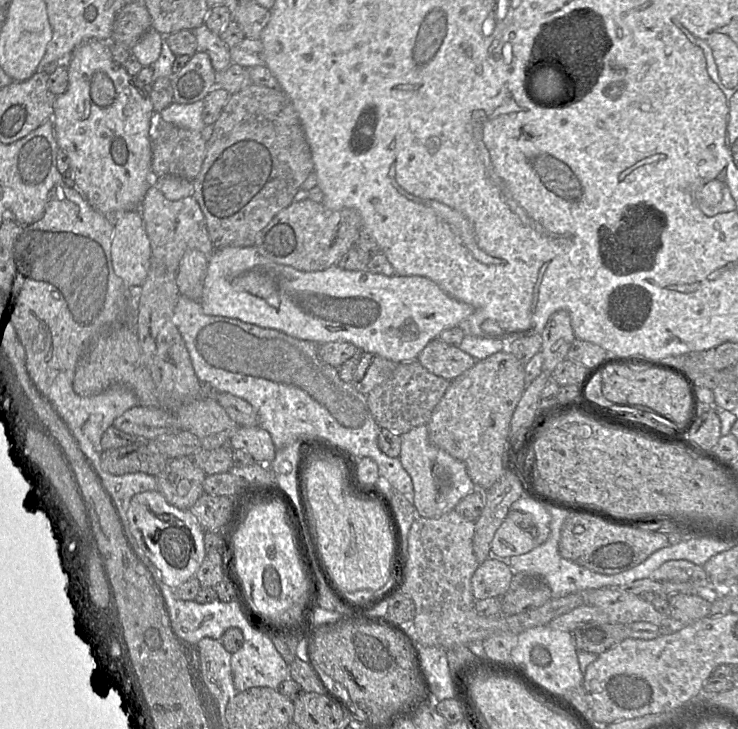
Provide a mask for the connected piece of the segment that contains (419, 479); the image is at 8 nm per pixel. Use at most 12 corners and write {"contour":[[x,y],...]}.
{"contour":[[401,435],[400,461],[417,516],[438,518],[475,489],[465,464],[429,440]]}

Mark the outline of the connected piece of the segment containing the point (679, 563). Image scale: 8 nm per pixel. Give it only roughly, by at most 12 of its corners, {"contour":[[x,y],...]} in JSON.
{"contour":[[687,560],[667,561],[649,578],[688,582],[710,603],[715,585],[703,566]]}

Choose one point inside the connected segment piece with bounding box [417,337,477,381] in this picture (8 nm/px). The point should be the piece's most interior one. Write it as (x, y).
(448, 361)

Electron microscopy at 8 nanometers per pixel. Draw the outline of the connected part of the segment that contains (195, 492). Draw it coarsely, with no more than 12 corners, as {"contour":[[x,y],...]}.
{"contour":[[191,457],[173,458],[156,475],[171,505],[189,510],[206,476]]}

